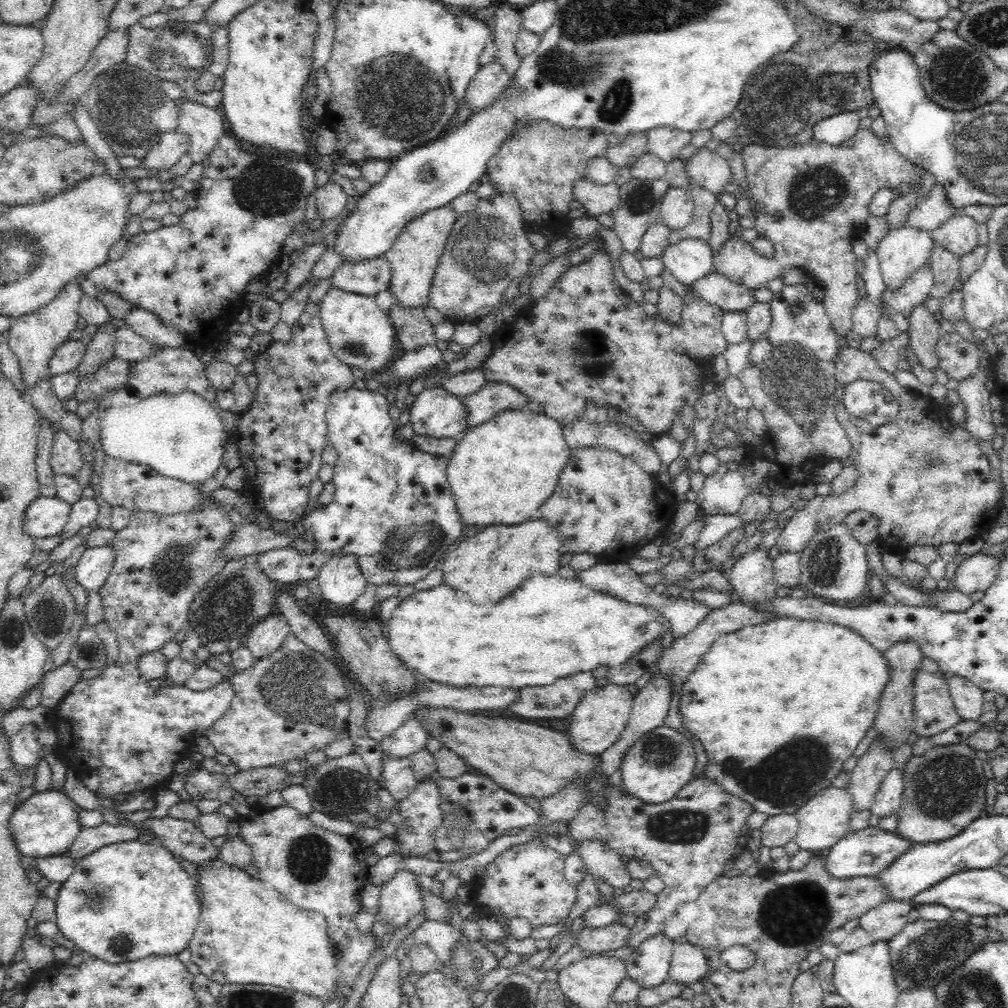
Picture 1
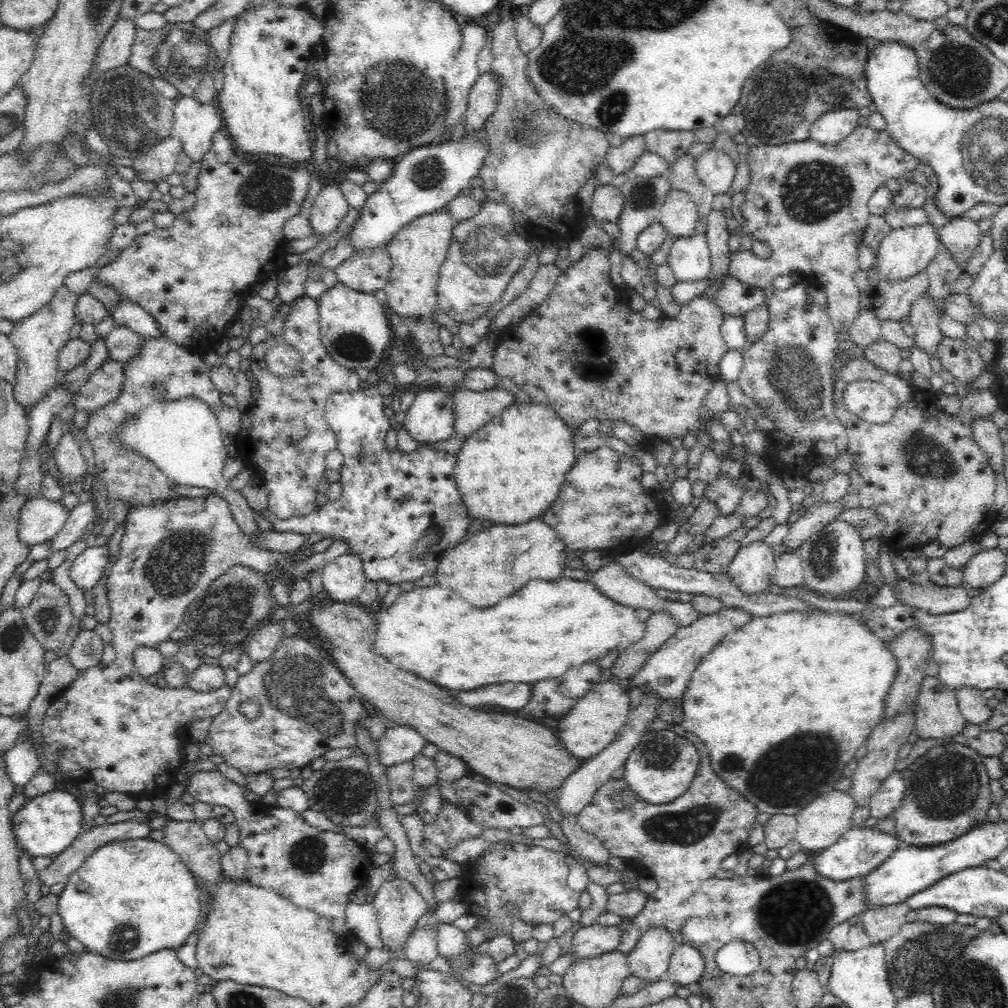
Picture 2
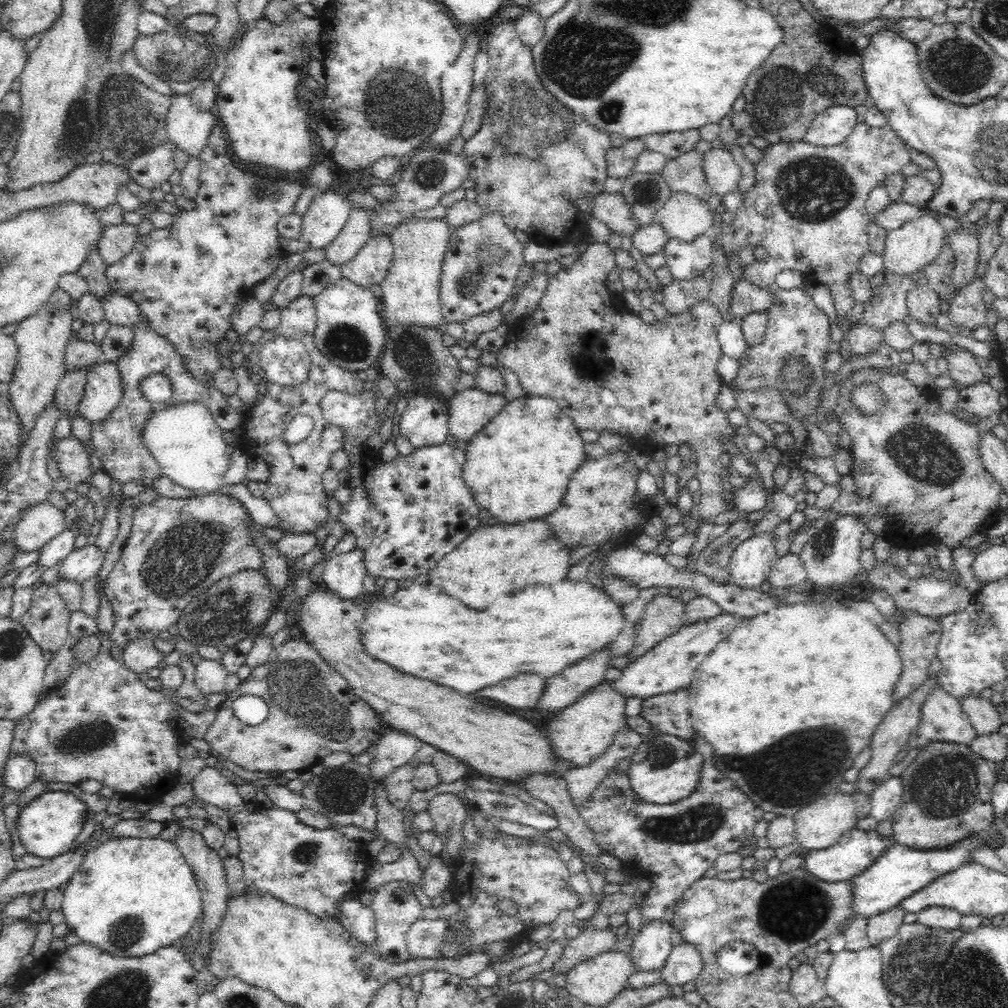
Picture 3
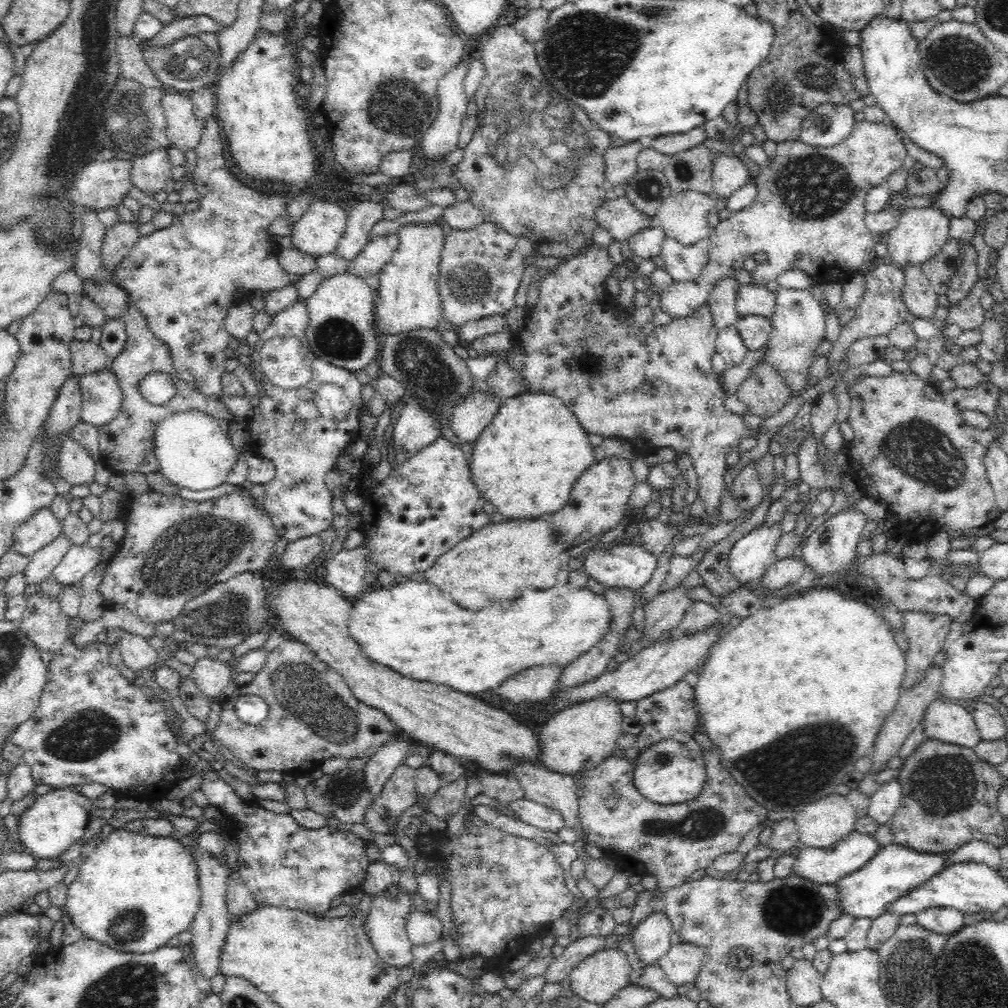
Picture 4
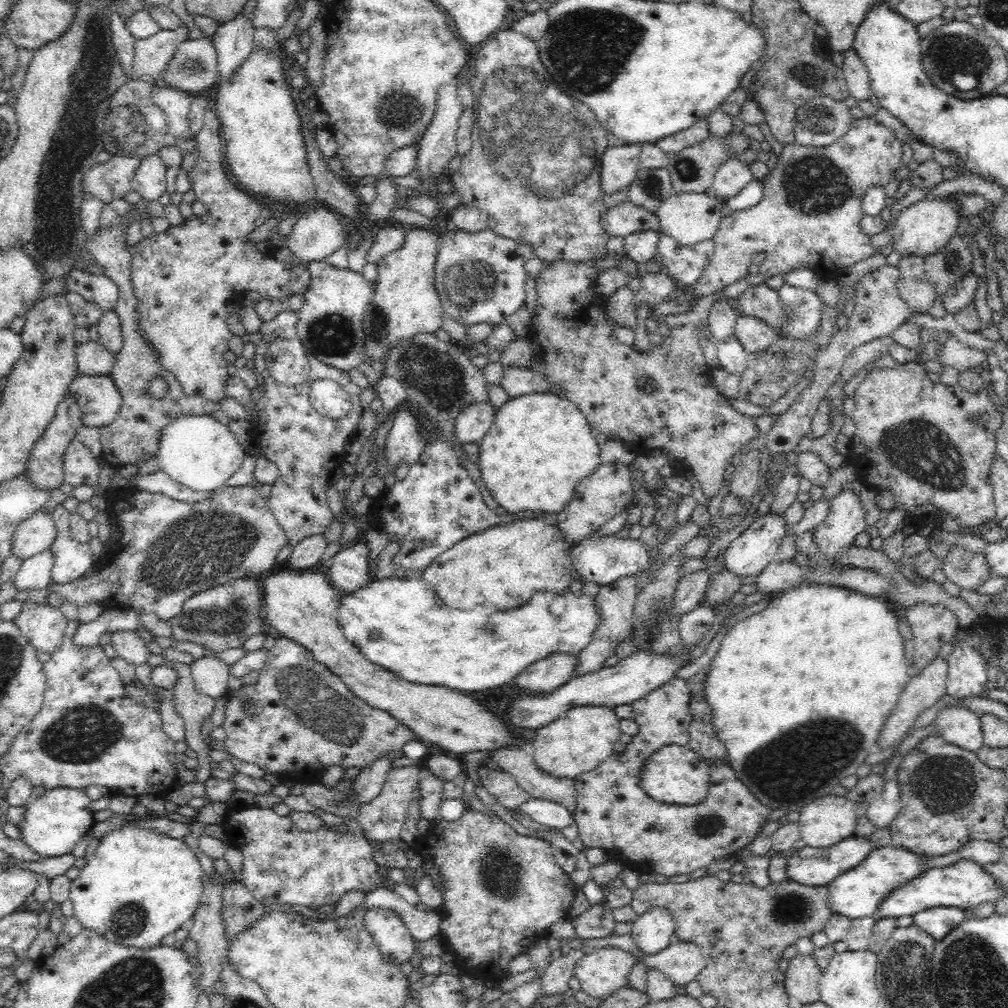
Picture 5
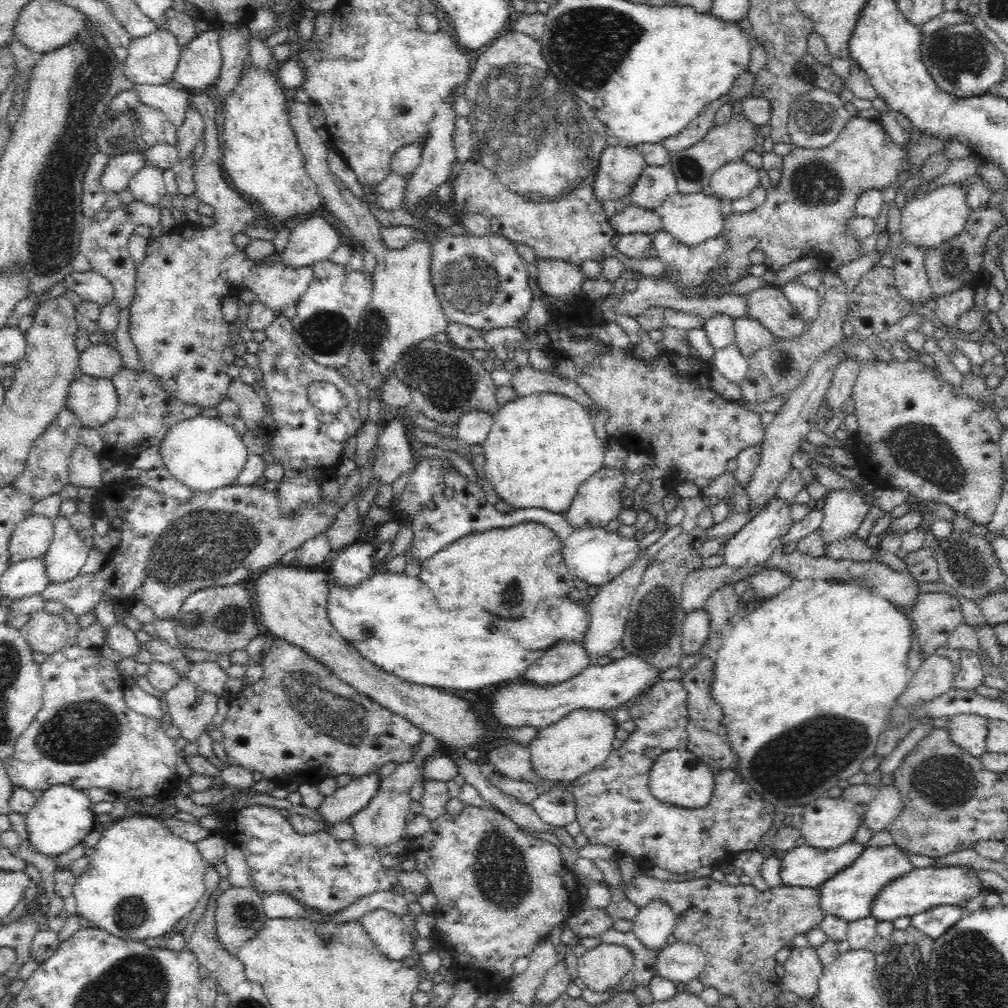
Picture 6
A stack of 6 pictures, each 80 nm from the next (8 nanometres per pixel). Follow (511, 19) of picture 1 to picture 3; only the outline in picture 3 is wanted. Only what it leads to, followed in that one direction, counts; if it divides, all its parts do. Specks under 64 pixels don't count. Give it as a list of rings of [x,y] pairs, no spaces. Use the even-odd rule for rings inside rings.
[[[504,22],[500,26],[494,28],[494,32],[490,34],[486,53],[490,57],[490,70],[484,80],[486,87],[486,112],[484,112],[484,120],[480,128],[465,142],[463,146],[464,161],[470,163],[469,178],[476,180],[476,191],[478,193],[476,203],[483,211],[483,214],[488,216],[492,212],[498,212],[504,218],[504,223],[513,231],[520,230],[530,239],[530,242],[542,245],[544,247],[558,247],[566,245],[570,241],[578,244],[584,243],[589,239],[590,234],[587,231],[587,220],[585,215],[589,212],[590,207],[594,204],[596,194],[604,192],[606,179],[609,177],[607,173],[606,154],[610,149],[611,142],[609,133],[598,130],[596,127],[588,124],[583,118],[579,118],[558,102],[553,96],[550,96],[546,89],[542,86],[538,75],[536,74],[531,48],[524,46],[520,40],[518,33],[514,30],[512,22]]]

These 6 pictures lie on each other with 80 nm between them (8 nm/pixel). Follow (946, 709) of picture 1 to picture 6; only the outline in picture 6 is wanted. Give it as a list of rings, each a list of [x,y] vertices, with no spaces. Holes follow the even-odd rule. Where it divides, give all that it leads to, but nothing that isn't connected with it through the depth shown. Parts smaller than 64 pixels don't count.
[[[960,714],[950,717],[949,722],[950,741],[979,760],[987,751],[988,719]]]

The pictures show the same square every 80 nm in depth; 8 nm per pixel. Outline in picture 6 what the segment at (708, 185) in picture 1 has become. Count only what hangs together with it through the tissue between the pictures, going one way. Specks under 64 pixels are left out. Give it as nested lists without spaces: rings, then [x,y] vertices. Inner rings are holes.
[[[744,160],[732,161],[711,176],[709,185],[718,199],[734,201],[748,197],[760,185],[760,175],[758,169]]]

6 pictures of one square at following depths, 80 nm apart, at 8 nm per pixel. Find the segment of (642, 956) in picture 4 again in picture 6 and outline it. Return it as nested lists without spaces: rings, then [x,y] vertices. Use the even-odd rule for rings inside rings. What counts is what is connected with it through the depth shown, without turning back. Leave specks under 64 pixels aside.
[[[654,900],[639,910],[632,932],[648,949],[663,949],[676,926],[675,913],[663,900]]]

